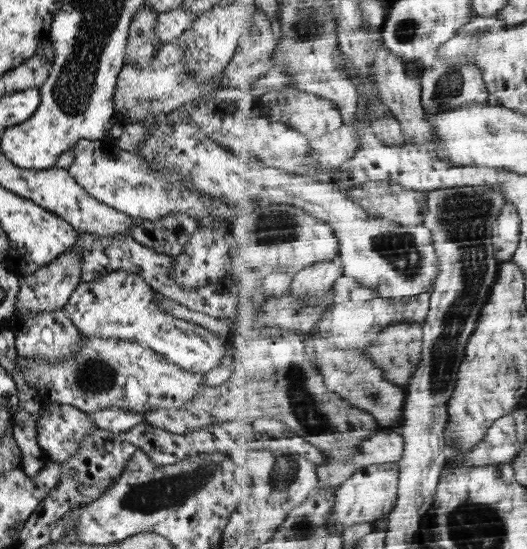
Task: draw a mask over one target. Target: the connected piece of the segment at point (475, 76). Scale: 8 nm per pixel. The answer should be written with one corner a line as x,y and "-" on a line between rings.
435,57
432,65
423,72
421,83
421,103
427,114
438,114
441,111
454,110
466,104
485,104
490,98
488,87
482,71
473,58
464,61
442,60

